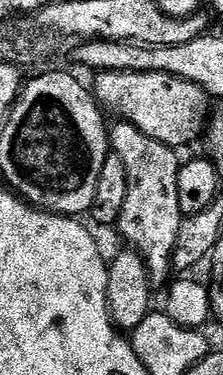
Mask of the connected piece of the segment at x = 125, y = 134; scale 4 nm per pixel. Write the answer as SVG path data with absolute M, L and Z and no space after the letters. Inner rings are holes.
M117 120L115 124L110 129L110 149L122 159L128 176L126 204L122 206L118 230L128 244L125 246L139 253L146 263L153 286L160 287L169 280L168 273L173 272L172 252L182 220L178 203L178 175L182 161L176 158L179 157L177 150L158 143L158 139L150 139L150 135L138 131L138 127L128 121Z

